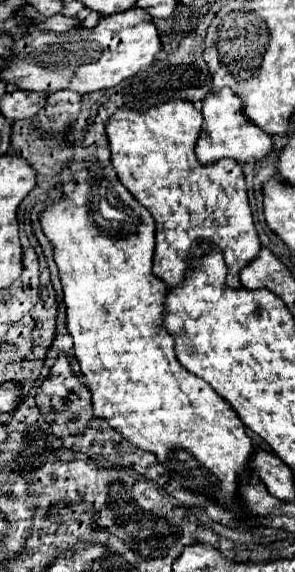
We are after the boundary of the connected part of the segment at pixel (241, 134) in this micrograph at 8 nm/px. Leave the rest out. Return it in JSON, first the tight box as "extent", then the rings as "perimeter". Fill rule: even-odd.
{"extent":[196,89,272,165],"perimeter":[[[220,89],[216,93],[210,93],[204,99],[202,115],[204,115],[202,135],[200,135],[198,147],[196,147],[196,157],[202,165],[210,165],[210,163],[216,163],[226,157],[244,165],[248,161],[260,161],[272,151],[270,135],[266,135],[262,129],[254,127],[254,123],[250,123],[246,119],[246,115],[242,115],[242,101],[230,89]]]}

